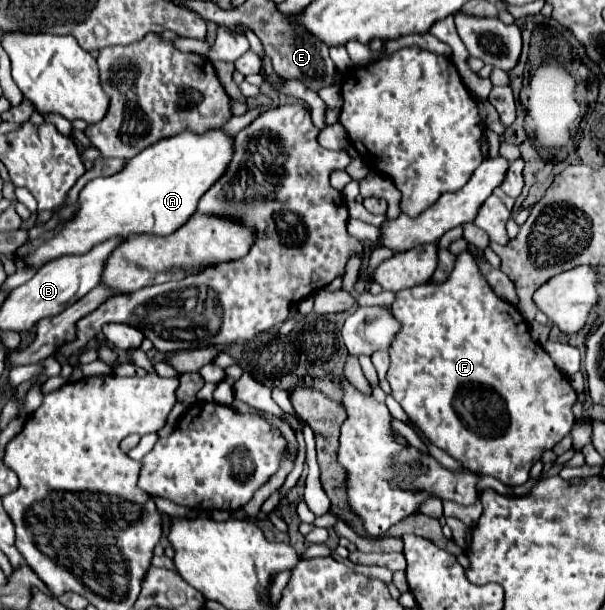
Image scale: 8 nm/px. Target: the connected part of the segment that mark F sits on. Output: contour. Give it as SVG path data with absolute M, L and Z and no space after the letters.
M462 252L446 282L426 282L398 292L392 312L402 322L402 330L390 346L390 370L386 374L394 400L432 444L446 450L474 474L494 476L506 486L524 484L534 460L570 432L576 392L550 356L530 338L528 324L516 306L498 298L478 272L474 258Z

